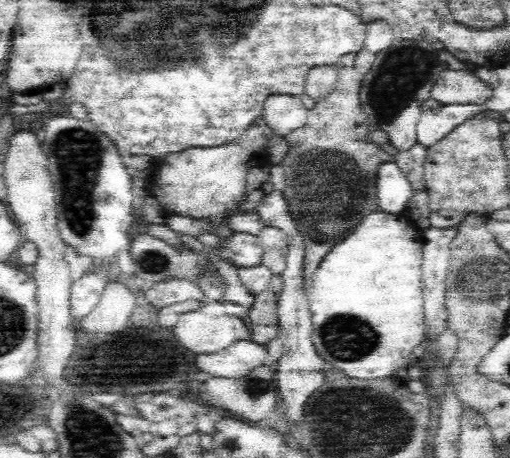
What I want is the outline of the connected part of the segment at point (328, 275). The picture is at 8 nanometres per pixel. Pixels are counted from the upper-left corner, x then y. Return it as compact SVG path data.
M387 212L369 214L345 240L333 246L317 268L307 290L313 320L313 344L333 368L357 380L383 380L409 368L413 348L425 342L425 298L423 298L423 238L407 218Z

